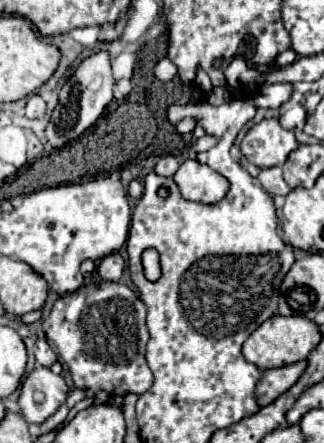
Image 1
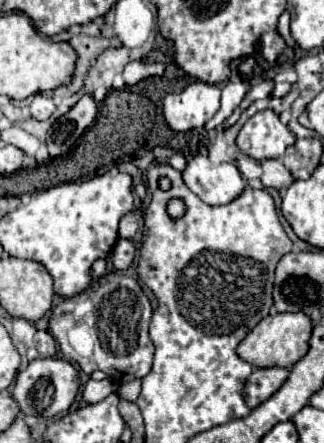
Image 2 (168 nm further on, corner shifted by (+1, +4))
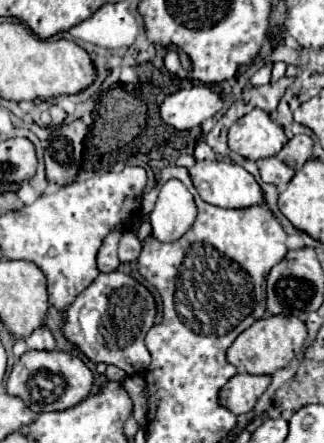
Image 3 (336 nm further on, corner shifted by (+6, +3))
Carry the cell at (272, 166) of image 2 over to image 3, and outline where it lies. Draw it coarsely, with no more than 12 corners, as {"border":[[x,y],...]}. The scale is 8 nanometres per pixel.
{"border":[[277,158],[259,162],[261,180],[273,186],[287,184],[293,170]]}

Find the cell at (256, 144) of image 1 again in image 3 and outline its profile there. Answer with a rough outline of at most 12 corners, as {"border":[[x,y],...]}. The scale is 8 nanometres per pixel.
{"border":[[255,108],[229,130],[229,148],[249,160],[271,158],[287,136]]}

